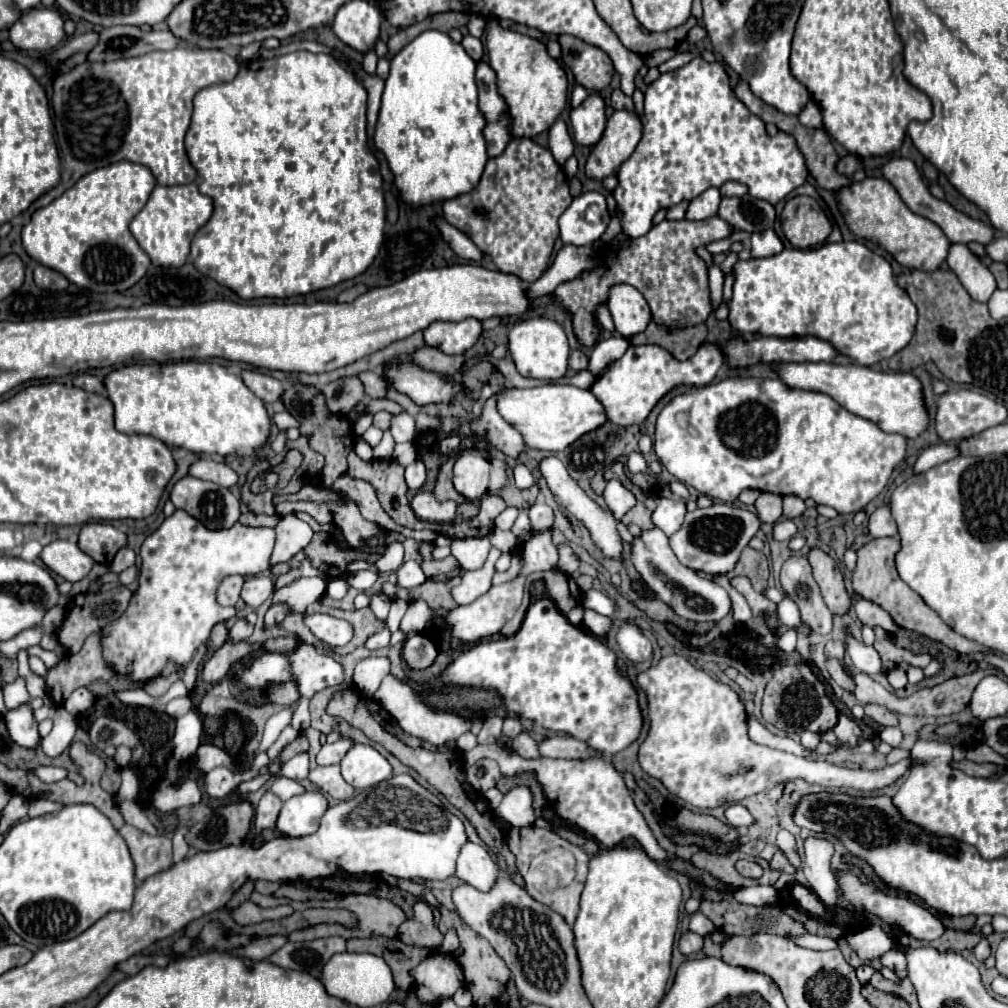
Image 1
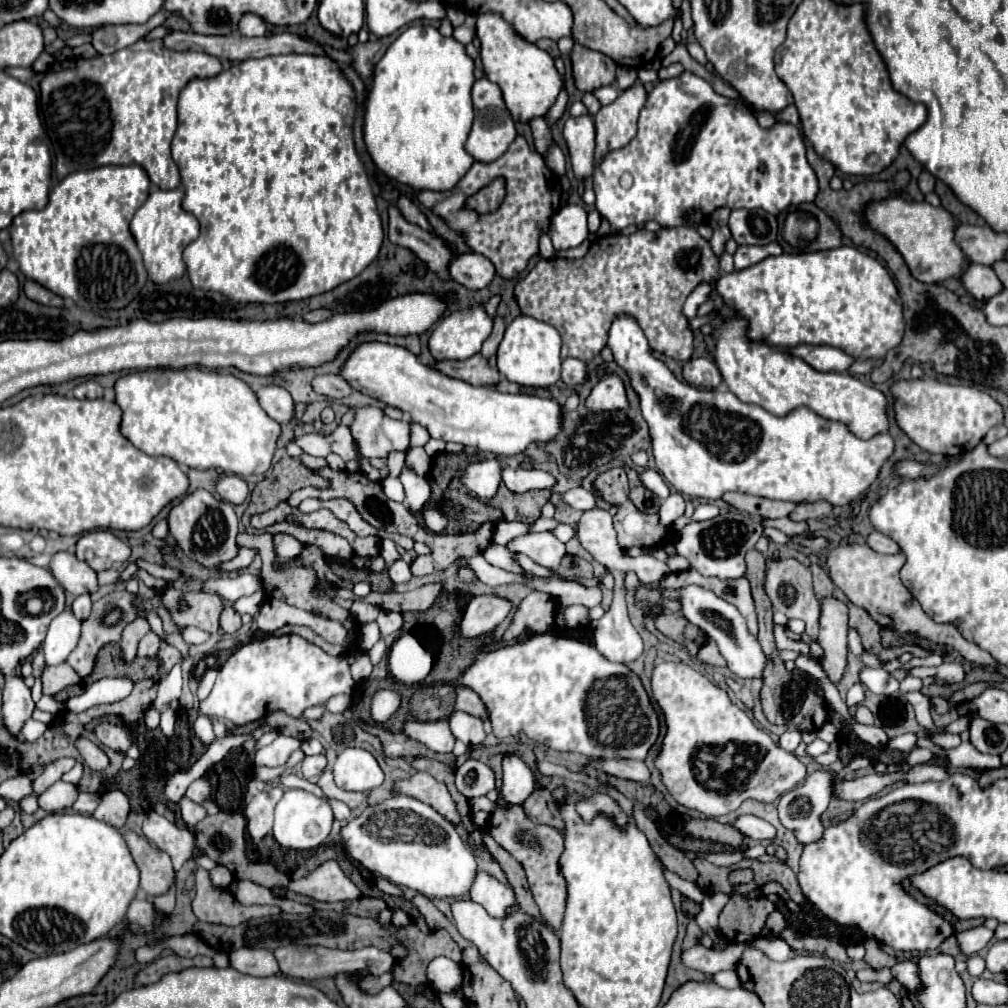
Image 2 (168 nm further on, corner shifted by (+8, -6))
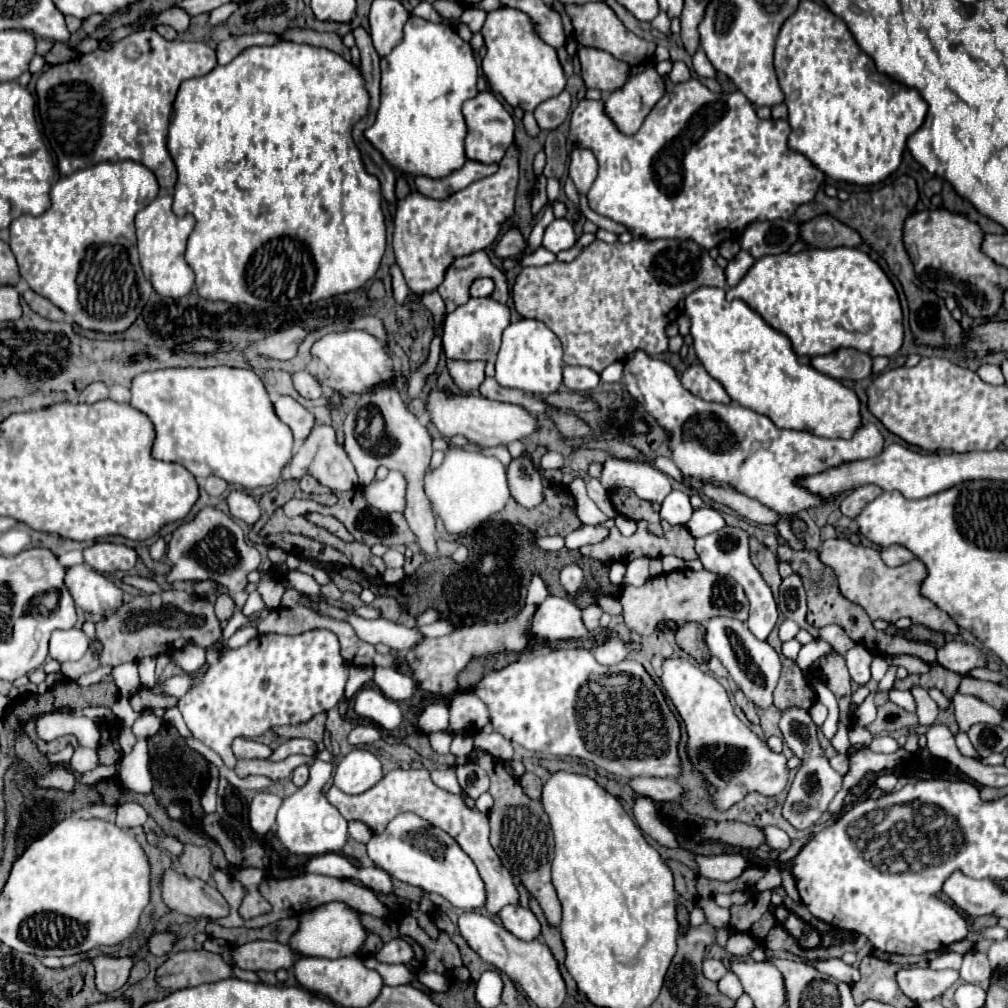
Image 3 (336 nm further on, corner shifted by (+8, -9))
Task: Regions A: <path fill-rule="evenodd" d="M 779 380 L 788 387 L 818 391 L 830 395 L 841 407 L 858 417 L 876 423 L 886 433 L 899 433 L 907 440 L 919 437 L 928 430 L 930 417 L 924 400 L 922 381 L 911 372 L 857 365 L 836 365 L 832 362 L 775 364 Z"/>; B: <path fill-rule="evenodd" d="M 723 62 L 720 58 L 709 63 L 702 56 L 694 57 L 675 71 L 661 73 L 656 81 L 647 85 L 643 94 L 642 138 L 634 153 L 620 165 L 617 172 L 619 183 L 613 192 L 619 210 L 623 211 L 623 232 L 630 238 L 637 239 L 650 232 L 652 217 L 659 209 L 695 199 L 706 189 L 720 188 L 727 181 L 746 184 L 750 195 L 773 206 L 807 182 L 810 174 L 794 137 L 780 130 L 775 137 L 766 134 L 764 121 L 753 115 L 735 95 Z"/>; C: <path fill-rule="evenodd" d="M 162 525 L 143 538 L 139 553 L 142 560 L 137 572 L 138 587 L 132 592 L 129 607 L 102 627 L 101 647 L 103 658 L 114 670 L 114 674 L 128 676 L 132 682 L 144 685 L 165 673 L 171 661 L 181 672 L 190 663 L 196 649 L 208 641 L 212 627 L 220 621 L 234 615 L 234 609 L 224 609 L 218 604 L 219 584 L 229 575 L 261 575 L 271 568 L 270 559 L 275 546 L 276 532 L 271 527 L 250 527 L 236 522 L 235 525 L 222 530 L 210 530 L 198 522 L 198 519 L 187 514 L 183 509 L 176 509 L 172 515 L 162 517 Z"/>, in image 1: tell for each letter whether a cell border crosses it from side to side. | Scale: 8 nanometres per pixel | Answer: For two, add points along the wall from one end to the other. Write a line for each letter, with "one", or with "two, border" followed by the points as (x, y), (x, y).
A: one
B: one
C: one

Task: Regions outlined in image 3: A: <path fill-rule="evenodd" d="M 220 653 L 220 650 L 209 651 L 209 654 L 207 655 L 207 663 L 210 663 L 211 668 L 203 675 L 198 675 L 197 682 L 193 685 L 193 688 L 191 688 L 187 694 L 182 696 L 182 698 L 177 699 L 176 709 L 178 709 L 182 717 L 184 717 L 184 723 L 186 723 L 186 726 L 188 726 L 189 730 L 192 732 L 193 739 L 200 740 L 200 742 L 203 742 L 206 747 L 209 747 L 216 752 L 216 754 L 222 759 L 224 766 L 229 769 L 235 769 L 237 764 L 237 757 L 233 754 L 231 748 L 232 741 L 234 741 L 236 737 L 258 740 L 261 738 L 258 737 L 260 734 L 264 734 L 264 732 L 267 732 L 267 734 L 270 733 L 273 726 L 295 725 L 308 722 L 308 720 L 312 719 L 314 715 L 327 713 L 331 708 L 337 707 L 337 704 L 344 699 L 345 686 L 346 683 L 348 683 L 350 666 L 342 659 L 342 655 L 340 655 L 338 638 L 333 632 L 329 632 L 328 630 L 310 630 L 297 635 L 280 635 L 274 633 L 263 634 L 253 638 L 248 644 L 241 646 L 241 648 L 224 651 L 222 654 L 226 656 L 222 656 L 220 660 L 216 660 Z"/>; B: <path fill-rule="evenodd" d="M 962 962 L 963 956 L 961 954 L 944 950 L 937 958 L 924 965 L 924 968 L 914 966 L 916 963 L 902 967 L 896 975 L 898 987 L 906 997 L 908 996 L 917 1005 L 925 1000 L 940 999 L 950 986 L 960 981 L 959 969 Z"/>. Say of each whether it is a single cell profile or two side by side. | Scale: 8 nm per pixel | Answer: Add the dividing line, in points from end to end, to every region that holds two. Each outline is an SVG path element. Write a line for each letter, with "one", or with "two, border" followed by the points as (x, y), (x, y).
A: one
B: two, border (926, 965), (936, 970), (954, 968), (958, 971)

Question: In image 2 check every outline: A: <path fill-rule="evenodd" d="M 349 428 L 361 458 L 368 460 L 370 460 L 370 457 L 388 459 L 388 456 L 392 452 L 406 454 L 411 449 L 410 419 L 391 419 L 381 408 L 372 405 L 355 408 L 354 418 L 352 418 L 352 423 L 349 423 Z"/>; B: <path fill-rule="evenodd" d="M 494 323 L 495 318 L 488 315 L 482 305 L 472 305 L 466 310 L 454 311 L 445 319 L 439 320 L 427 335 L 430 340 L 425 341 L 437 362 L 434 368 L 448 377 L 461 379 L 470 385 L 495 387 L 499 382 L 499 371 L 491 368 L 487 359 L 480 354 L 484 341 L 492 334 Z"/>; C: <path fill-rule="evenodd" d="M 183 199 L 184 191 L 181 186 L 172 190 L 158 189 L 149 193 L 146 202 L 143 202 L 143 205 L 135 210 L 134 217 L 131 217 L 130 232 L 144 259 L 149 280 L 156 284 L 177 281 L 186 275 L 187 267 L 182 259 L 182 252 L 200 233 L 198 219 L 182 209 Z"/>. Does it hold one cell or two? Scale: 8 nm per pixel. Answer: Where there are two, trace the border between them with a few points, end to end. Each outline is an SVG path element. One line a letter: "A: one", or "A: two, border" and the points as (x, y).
A: one
B: two, border (479, 354), (474, 353), (461, 360), (440, 360), (437, 362)
C: one

